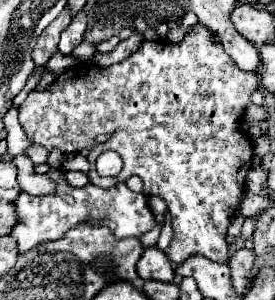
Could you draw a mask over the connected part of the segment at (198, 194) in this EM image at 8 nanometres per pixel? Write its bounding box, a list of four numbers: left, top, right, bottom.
[17,24,259,264]

